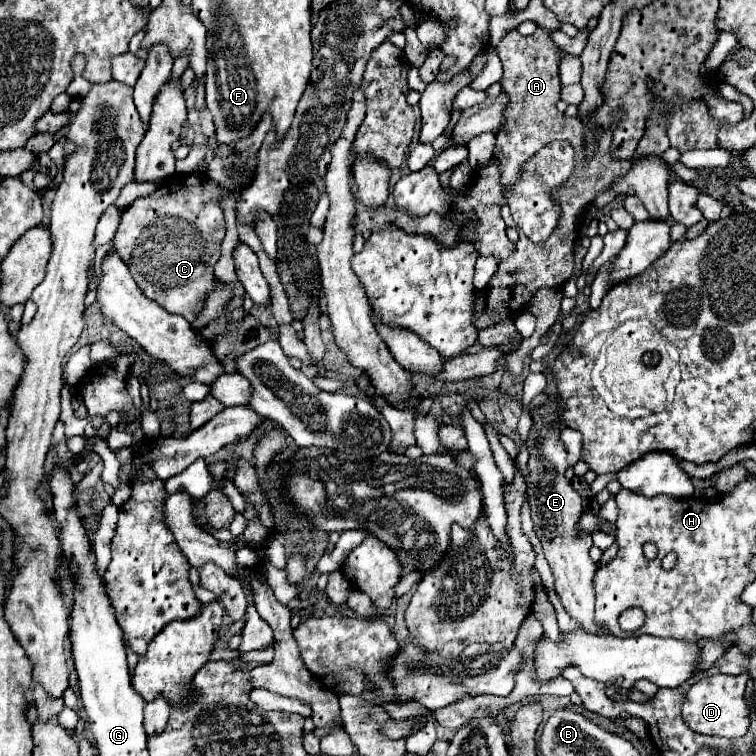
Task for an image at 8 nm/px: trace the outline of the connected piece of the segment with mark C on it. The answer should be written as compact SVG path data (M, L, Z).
M175 175L153 195L135 199L121 217L113 245L129 267L145 297L155 299L165 311L185 317L189 323L205 307L205 295L213 291L215 263L221 257L225 219L217 195L223 189L203 175Z

